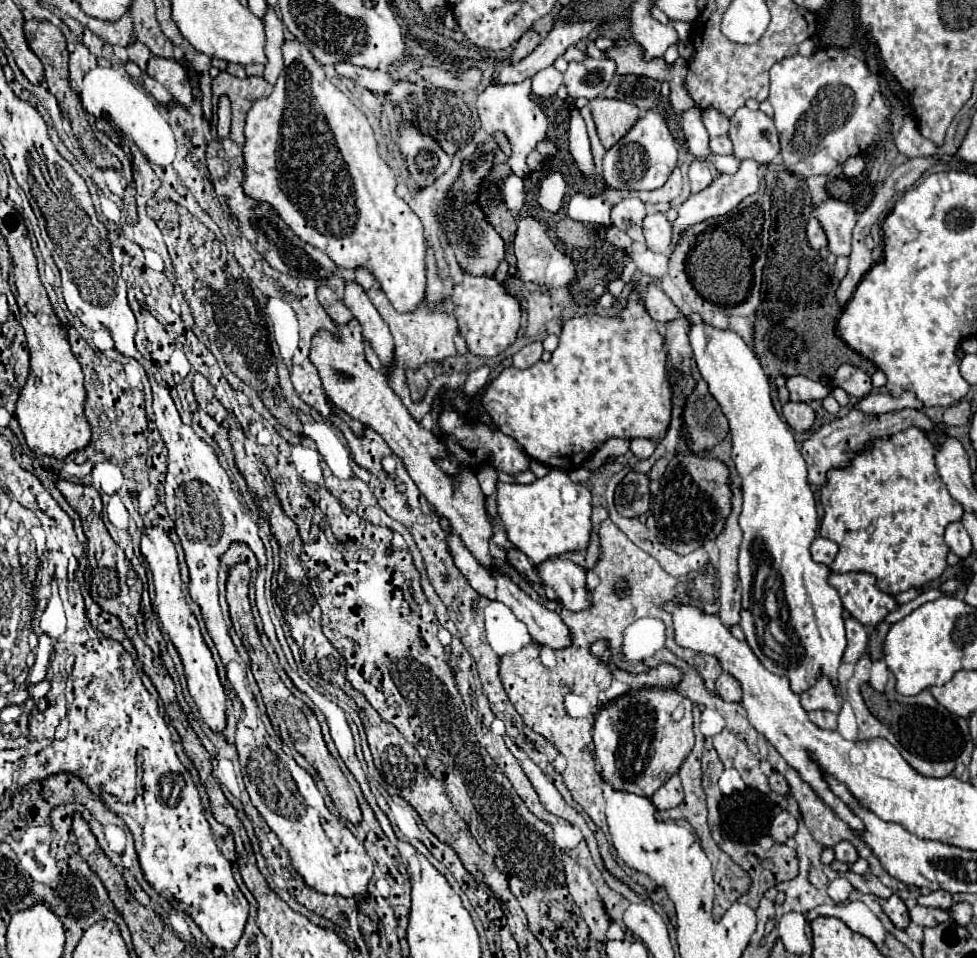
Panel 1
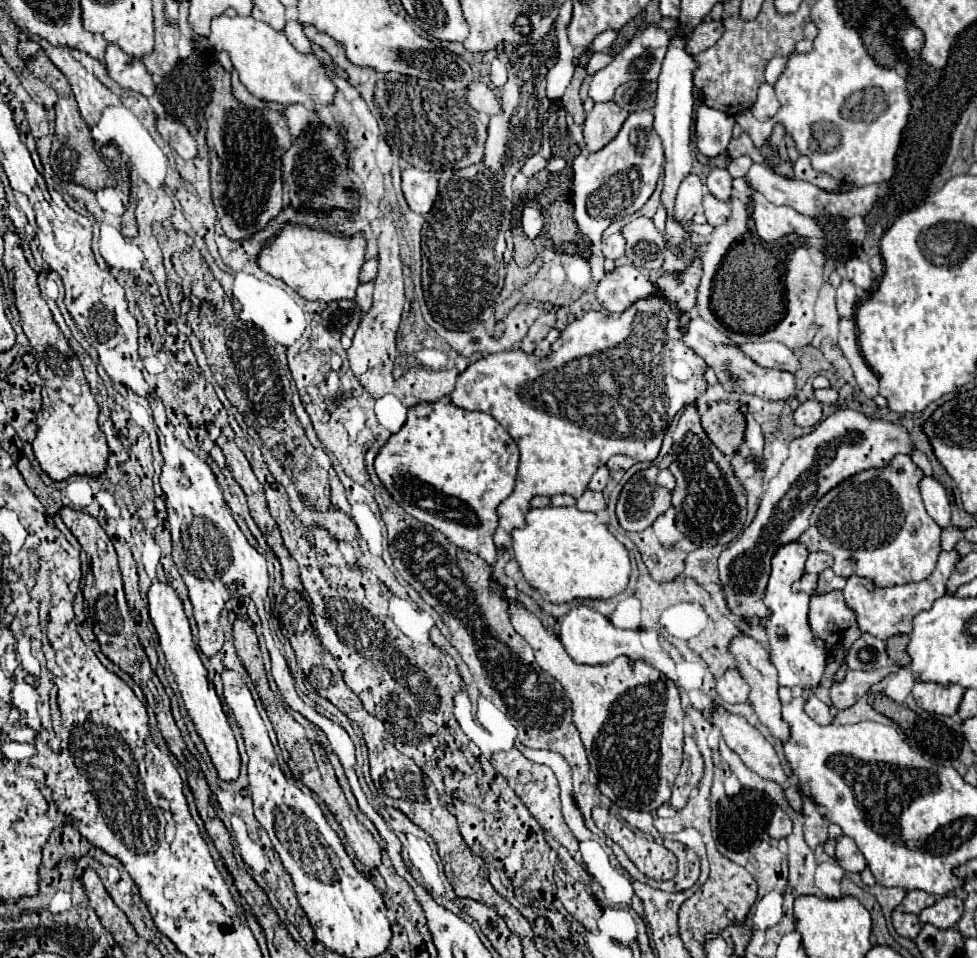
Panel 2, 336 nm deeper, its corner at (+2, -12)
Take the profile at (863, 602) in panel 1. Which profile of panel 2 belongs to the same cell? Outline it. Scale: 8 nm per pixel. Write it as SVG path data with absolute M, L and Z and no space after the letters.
M942 551L938 557L938 565L934 569L934 573L920 581L920 583L906 583L906 585L894 585L894 587L874 587L872 581L852 575L846 581L844 587L844 601L846 605L856 613L858 617L858 627L862 633L870 633L882 641L886 641L892 635L900 635L900 633L910 633L912 631L912 619L916 613L930 609L932 603L946 595L946 581L950 577L950 573L954 571L954 565L958 561L958 553L956 551Z

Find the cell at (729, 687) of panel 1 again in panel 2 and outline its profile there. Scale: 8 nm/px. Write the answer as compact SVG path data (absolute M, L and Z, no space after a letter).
M728 669L720 679L718 679L718 695L726 703L746 703L748 701L748 683L742 679L738 669Z

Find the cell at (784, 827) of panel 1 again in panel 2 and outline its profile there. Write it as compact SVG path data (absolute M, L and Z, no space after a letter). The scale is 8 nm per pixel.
M776 809L774 817L770 821L768 833L770 833L772 839L784 839L784 837L788 837L792 833L792 821L782 809Z

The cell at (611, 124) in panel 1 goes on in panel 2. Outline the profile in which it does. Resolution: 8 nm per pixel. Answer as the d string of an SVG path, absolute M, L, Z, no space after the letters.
M614 101L596 103L584 121L584 141L588 151L600 151L608 139L614 139L628 113Z

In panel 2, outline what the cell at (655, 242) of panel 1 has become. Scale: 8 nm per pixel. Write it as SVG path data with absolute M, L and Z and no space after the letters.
M688 175L676 195L676 203L674 203L674 211L672 215L676 215L676 219L680 219L680 223L688 223L692 221L696 209L700 207L702 201L702 181L698 175Z

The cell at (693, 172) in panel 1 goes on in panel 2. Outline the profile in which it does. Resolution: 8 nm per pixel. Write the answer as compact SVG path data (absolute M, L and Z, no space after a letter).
M710 193L704 195L704 201L702 203L704 203L704 213L706 213L706 219L708 219L710 225L722 225L722 223L728 221L728 217L730 217L728 203L716 199Z

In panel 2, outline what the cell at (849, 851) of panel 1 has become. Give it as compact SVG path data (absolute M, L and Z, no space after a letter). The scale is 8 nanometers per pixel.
M840 837L836 843L836 861L846 873L862 873L866 869L866 859L850 837Z

